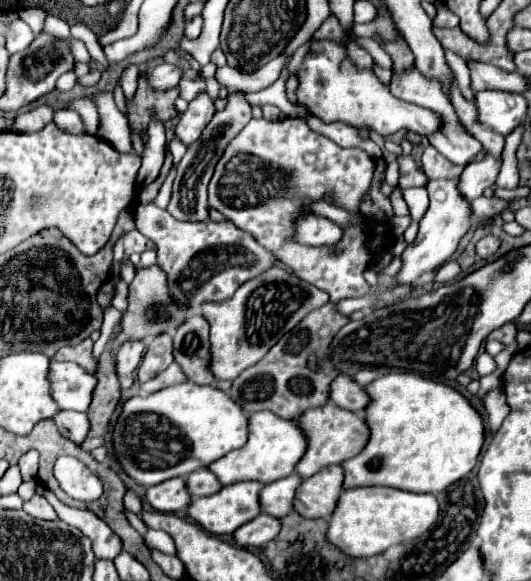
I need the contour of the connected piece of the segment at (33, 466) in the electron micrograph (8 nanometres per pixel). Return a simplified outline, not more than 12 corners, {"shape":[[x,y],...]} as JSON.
{"shape":[[29,451],[19,459],[23,481],[37,477],[37,451]]}

